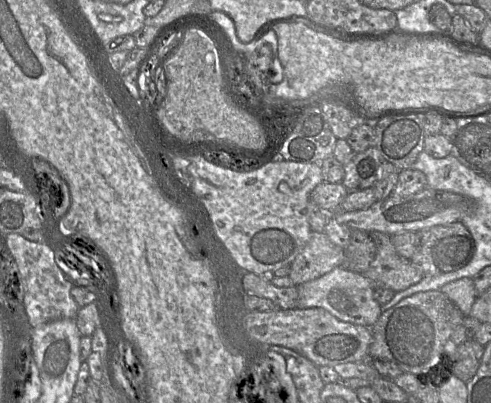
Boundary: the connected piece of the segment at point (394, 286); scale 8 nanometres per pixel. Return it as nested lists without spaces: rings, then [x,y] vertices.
[[[382,232],[369,234],[376,245],[376,256],[364,275],[375,289],[387,288],[396,293],[421,281],[422,271],[397,253],[392,236]]]

